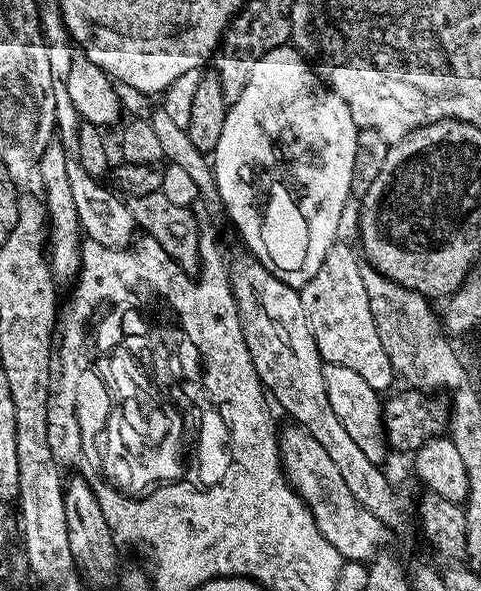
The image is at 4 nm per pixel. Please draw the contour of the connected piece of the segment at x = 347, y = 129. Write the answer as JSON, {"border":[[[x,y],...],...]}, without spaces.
{"border":[[[290,43],[270,49],[268,53],[261,55],[261,59],[257,59],[257,67],[253,67],[253,75],[249,75],[249,84],[245,86],[245,91],[241,91],[241,99],[230,102],[225,115],[225,128],[221,130],[221,139],[213,154],[215,192],[218,200],[220,202],[223,200],[223,205],[227,208],[227,213],[231,216],[236,231],[243,236],[243,241],[247,244],[246,252],[262,263],[270,273],[275,274],[277,279],[281,279],[281,283],[289,287],[302,290],[303,285],[309,283],[313,275],[317,275],[321,263],[325,263],[327,252],[337,244],[338,237],[335,236],[344,224],[341,211],[345,211],[352,200],[350,180],[353,176],[354,156],[357,155],[359,130],[359,126],[356,125],[349,111],[349,103],[345,103],[341,95],[337,95],[325,84],[323,78],[313,68],[312,62]]]}

